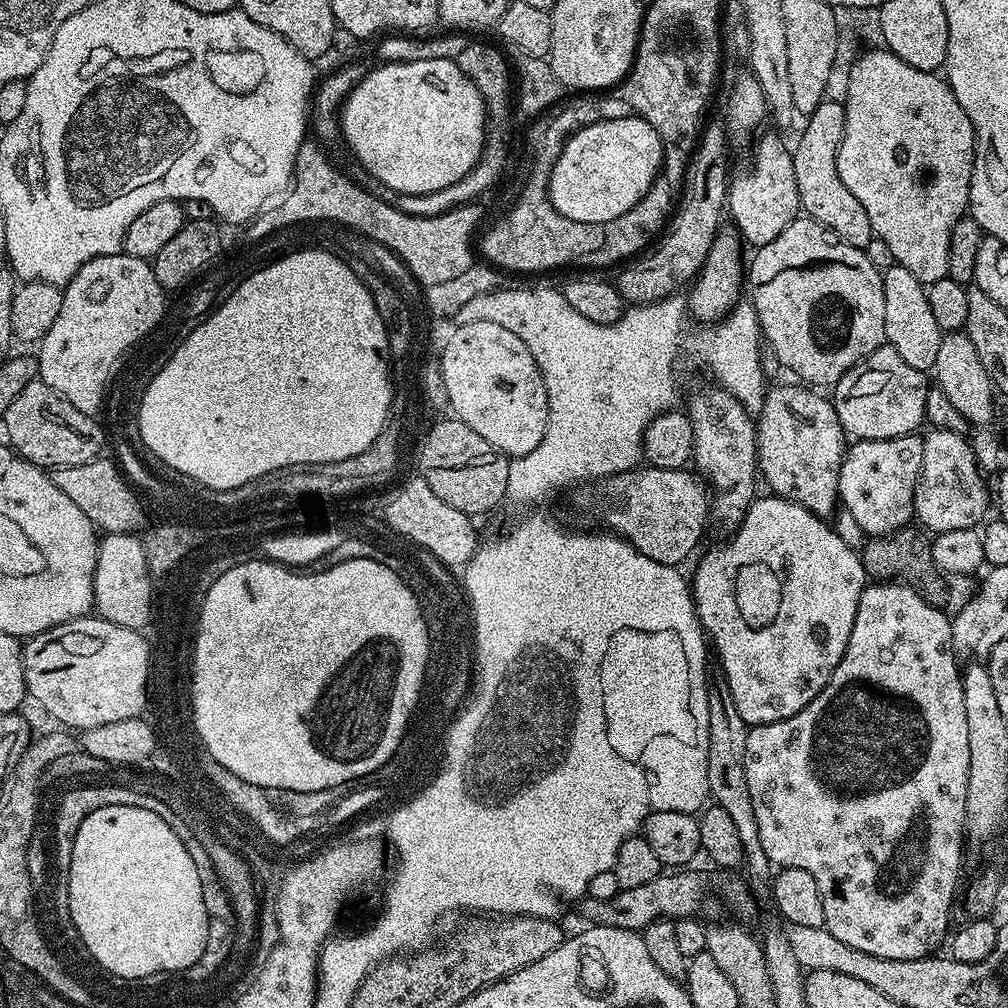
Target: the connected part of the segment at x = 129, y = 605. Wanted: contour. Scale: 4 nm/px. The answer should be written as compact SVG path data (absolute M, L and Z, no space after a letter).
M110 532L99 541L92 603L95 615L123 628L149 623L149 616L154 609L153 583L144 552L144 540L139 535Z

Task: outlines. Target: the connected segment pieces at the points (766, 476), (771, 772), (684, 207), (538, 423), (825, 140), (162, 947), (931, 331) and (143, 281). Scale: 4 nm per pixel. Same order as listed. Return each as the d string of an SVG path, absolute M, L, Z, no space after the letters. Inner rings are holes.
M791 383L769 387L762 410L755 417L758 472L763 483L768 483L769 493L794 500L815 516L828 518L838 508L846 433L827 395L819 396L819 391L811 387Z
M872 582L865 587L862 598L858 602L858 614L854 618L854 630L850 634L850 642L842 654L842 662L830 674L830 682L798 714L790 718L782 718L782 722L770 722L769 724L754 724L748 729L746 738L746 786L750 786L750 798L754 802L754 818L758 818L758 838L762 838L762 850L766 850L766 858L769 865L779 866L780 868L797 868L806 870L818 882L818 894L820 895L820 915L823 927L827 928L838 942L846 942L854 950L862 950L866 954L874 954L874 958L886 958L887 960L923 960L926 956L931 956L937 951L940 943L945 943L949 935L950 927L948 923L952 920L952 899L957 899L960 884L960 858L964 854L966 847L966 837L964 831L964 814L966 812L966 790L967 779L969 777L970 751L969 751L969 731L966 728L966 709L963 706L963 682L961 680L962 668L958 663L956 649L952 646L952 621L949 613L944 608L936 608L933 604L928 604L922 599L915 590L906 584L899 582Z
M720 122L705 123L696 150L688 162L688 169L684 172L684 197L678 200L680 213L676 212L671 217L666 234L659 237L660 245L658 240L651 251L633 259L625 267L629 268L618 279L620 294L629 305L652 304L656 300L664 300L679 293L683 284L691 285L700 275L700 268L706 262L706 254L710 254L710 246L716 233L721 231L720 219L725 219L726 216L730 183L728 148L730 149L730 141L725 125Z
M470 322L460 324L457 332L444 344L444 356L441 358L439 375L444 378L444 389L448 395L448 402L455 419L461 420L474 434L482 434L490 446L494 446L501 454L515 458L530 454L538 442L542 442L544 431L548 425L548 395L546 382L538 370L538 362L534 362L534 354L514 334L498 322Z
M825 98L803 121L804 129L800 132L796 144L792 148L792 161L794 162L794 182L798 182L798 198L803 215L809 220L816 220L823 228L827 228L833 236L839 238L855 248L870 246L872 241L872 227L866 209L859 204L858 198L846 190L842 178L838 178L838 150L842 142L842 134L846 126L846 110L839 99Z
M107 804L94 810L82 822L78 834L74 838L74 850L70 862L70 878L68 879L68 905L74 926L93 958L110 974L118 974L127 980L136 980L140 972L156 972L156 968L180 968L180 964L192 964L196 956L200 956L200 948L204 948L204 904L200 904L200 880L196 880L198 870L194 866L194 858L186 854L186 846L174 834L172 827L158 816L151 807L140 808L131 804Z
M894 263L883 269L882 275L882 298L886 302L884 338L887 347L898 350L898 355L908 365L914 366L914 370L931 373L936 366L942 333L930 310L927 287L918 282L918 278L914 278L914 274L910 274L910 270L906 270L906 266L901 264Z
M117 254L99 256L86 262L78 270L78 274L74 274L74 278L63 285L63 290L62 310L58 313L58 319L38 341L38 376L46 386L50 386L50 390L66 398L66 402L70 402L74 410L82 410L82 414L96 418L99 417L99 412L101 415L110 381L118 367L117 352L129 344L129 341L141 336L140 332L147 336L144 328L152 332L165 319L166 289L158 282L158 278L154 278L154 270L149 261Z

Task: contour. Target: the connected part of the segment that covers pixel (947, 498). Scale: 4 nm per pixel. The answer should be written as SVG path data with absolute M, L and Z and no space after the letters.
M932 428L929 433L924 436L920 483L916 485L916 493L914 494L915 519L921 529L932 534L976 528L985 519L984 511L987 510L988 504L990 508L990 492L989 489L988 492L984 489L984 484L980 481L982 469L980 463L976 461L976 455L969 437L958 432L952 432L949 428Z

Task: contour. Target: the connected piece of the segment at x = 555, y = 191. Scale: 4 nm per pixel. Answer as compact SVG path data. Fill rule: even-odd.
M633 114L628 117L614 117L610 121L598 121L597 124L585 123L564 144L562 154L548 175L548 196L552 199L554 210L566 218L574 218L579 224L607 225L620 214L630 210L662 172L664 163L664 144L660 136L646 122L643 115Z

